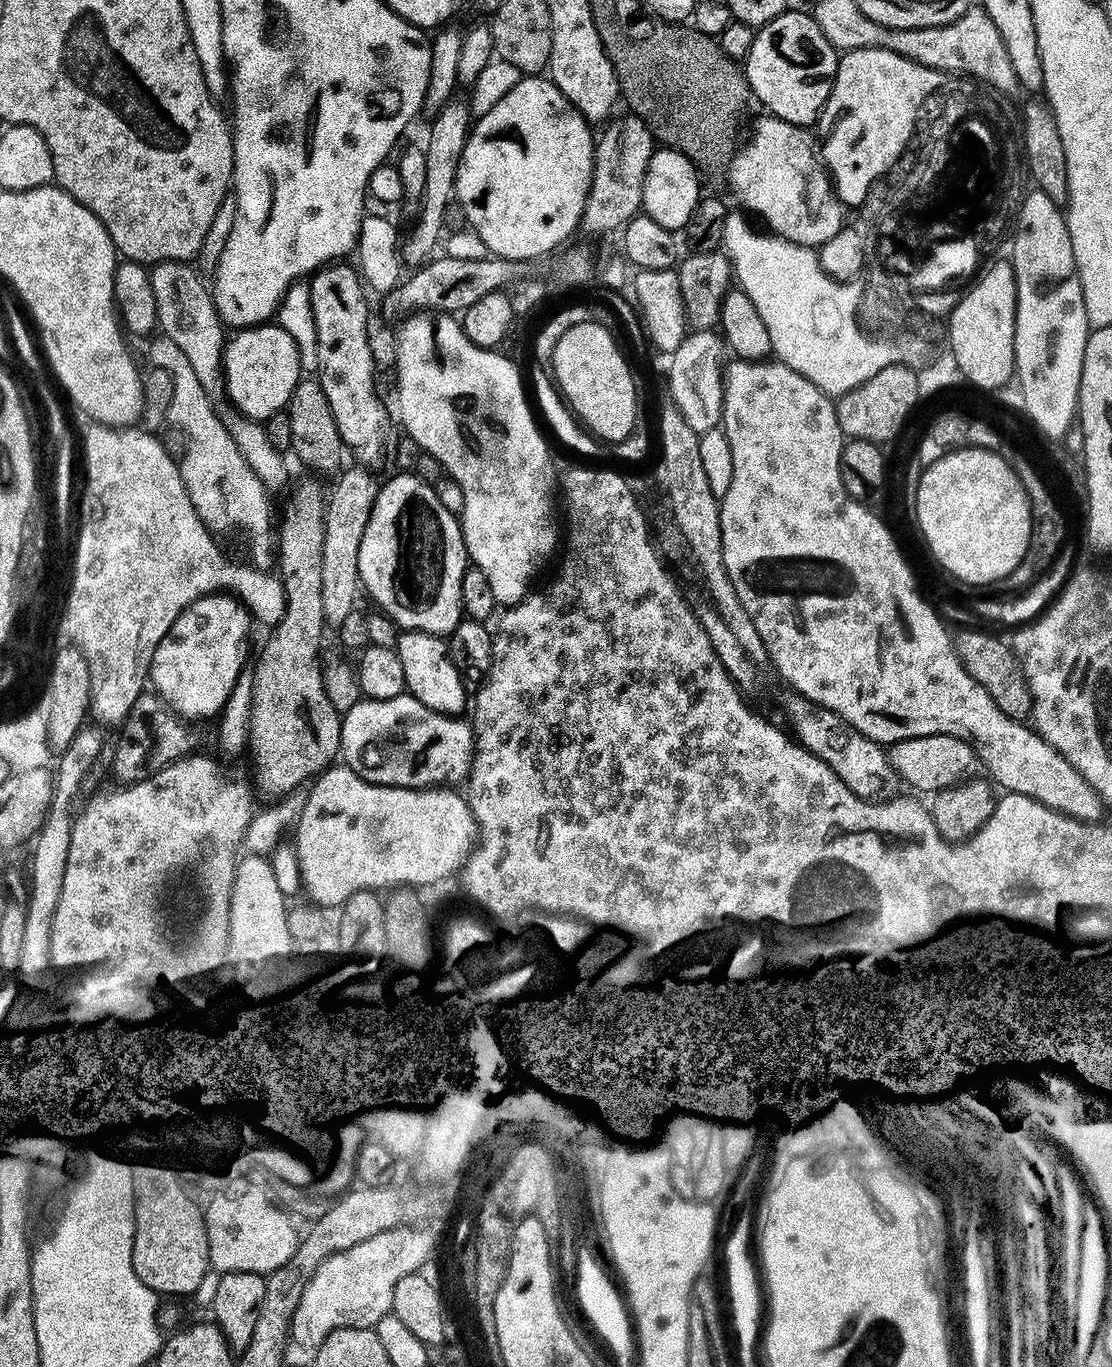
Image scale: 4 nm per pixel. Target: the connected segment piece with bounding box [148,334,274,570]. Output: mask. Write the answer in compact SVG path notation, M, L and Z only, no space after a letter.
M160 334L156 338L148 348L148 356L154 367L168 372L172 379L172 401L168 404L168 416L188 439L184 460L182 456L179 461L186 494L190 494L190 502L194 502L194 510L198 510L198 518L202 518L209 532L241 532L248 539L251 563L258 568L271 569L274 564L274 516L272 520L265 486L257 476L252 475L246 458L228 432L227 423L222 416L220 420L216 413L212 405L215 404L213 397L202 390L202 382L198 382L194 366L186 354L182 354L182 350L178 350L178 346L174 346L168 336Z

